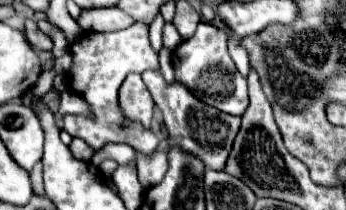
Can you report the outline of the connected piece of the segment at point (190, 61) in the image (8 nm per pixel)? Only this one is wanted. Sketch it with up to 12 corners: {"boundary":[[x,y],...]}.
{"boundary":[[200,22],[172,52],[176,80],[234,116],[248,108],[246,78],[226,30]]}

